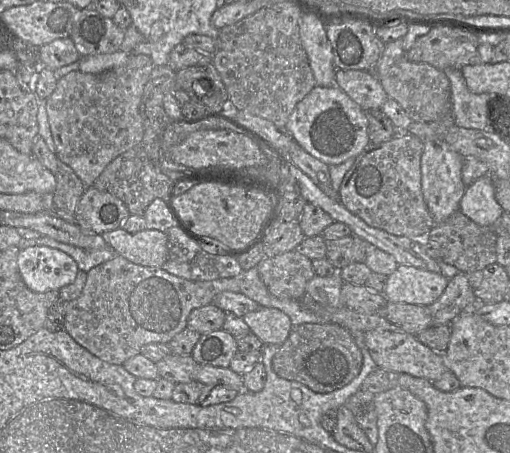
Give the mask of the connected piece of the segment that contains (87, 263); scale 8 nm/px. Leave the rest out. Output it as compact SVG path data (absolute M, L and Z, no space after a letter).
M42 235L37 239L21 239L17 247L22 250L26 247L34 245L45 245L61 250L70 255L77 263L79 270L88 272L95 266L98 266L112 258L117 254L108 246L100 250L87 250L70 244L59 242L49 236Z

